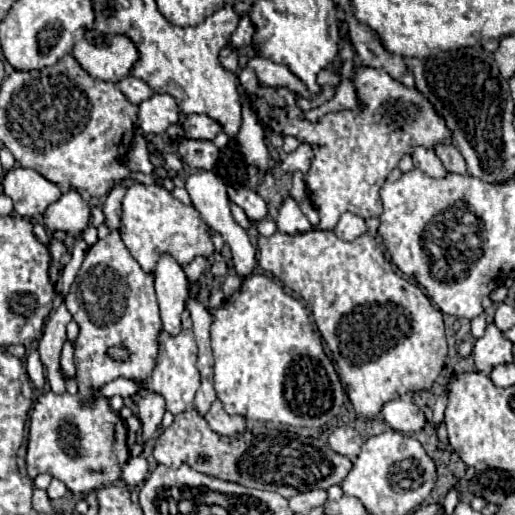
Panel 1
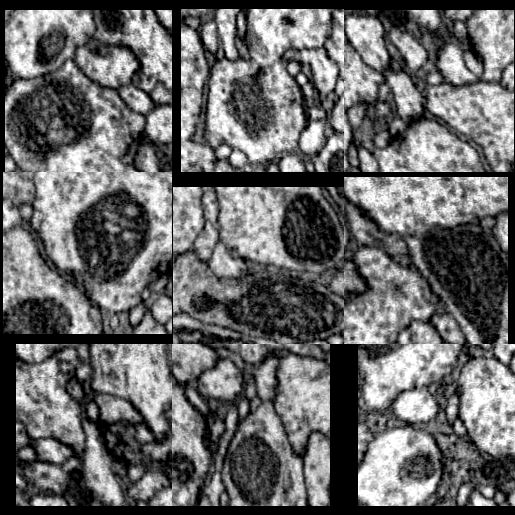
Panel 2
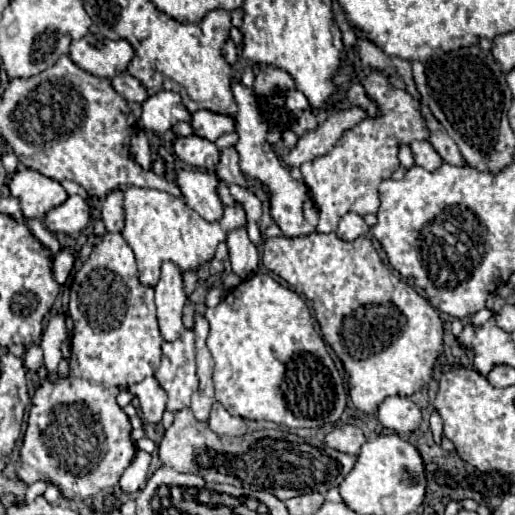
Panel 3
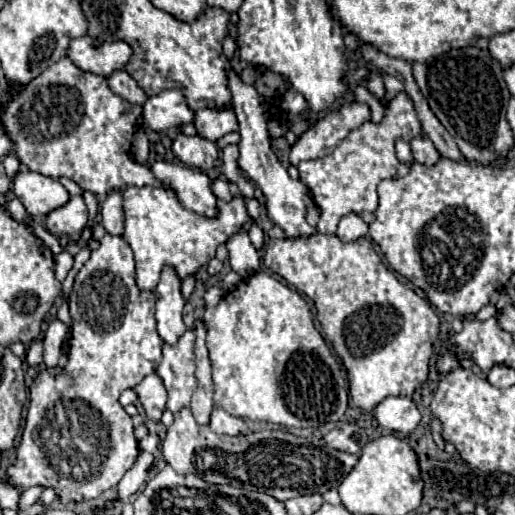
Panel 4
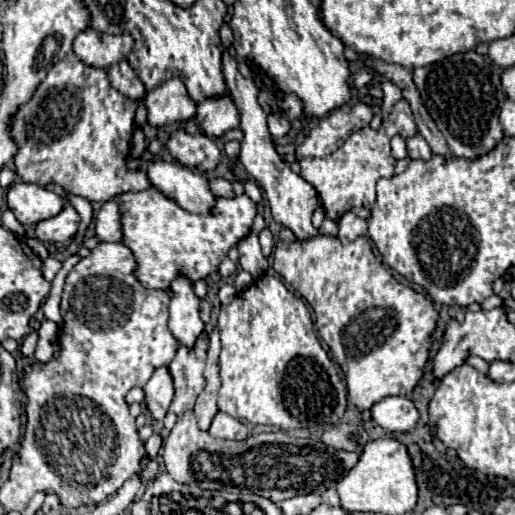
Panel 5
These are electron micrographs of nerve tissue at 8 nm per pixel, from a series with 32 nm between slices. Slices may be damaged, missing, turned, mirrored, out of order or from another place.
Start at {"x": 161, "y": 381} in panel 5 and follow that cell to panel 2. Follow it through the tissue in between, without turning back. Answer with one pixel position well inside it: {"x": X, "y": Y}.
{"x": 326, "y": 72}

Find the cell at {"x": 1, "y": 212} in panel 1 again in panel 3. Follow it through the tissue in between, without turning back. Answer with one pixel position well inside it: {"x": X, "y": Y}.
{"x": 10, "y": 206}

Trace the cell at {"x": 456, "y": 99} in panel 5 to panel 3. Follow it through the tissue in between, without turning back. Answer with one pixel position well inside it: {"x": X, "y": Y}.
{"x": 468, "y": 92}

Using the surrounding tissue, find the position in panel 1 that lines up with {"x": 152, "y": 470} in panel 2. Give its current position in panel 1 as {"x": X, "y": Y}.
{"x": 308, "y": 137}

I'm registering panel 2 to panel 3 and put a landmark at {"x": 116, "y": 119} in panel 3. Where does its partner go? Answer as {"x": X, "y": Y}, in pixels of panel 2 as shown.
{"x": 120, "y": 127}

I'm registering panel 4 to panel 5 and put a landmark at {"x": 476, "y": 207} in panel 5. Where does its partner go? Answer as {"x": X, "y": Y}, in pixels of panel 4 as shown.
{"x": 487, "y": 209}

